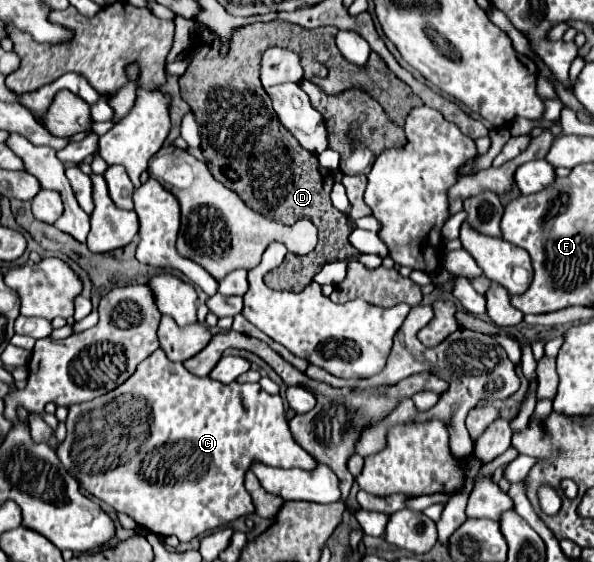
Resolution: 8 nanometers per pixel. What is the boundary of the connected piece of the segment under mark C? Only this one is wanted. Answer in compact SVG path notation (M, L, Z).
M157 349L149 359L139 363L137 371L123 385L113 389L111 393L107 393L103 397L97 397L93 401L87 401L87 403L71 405L69 407L69 417L67 417L65 425L67 425L67 439L57 447L57 455L63 461L65 469L79 481L79 485L85 491L89 491L93 497L109 503L115 511L127 513L129 517L133 517L137 521L137 525L145 527L147 531L151 531L155 535L161 535L161 537L175 535L179 541L191 541L193 537L197 537L197 535L201 535L205 531L211 531L215 527L225 527L225 525L229 525L231 521L235 521L239 517L247 517L247 515L255 513L255 505L251 501L251 495L247 493L247 489L243 485L245 473L247 473L247 469L251 467L253 461L265 463L269 467L281 467L281 469L299 467L299 469L311 471L311 469L317 467L317 461L293 439L293 435L289 431L289 425L287 425L285 407L283 407L283 401L281 401L279 395L265 393L259 387L259 383L245 383L245 385L241 385L241 383L233 381L229 385L221 385L219 381L213 381L209 377L205 377L205 379L197 377L197 375L189 373L183 363L171 363L161 349Z

